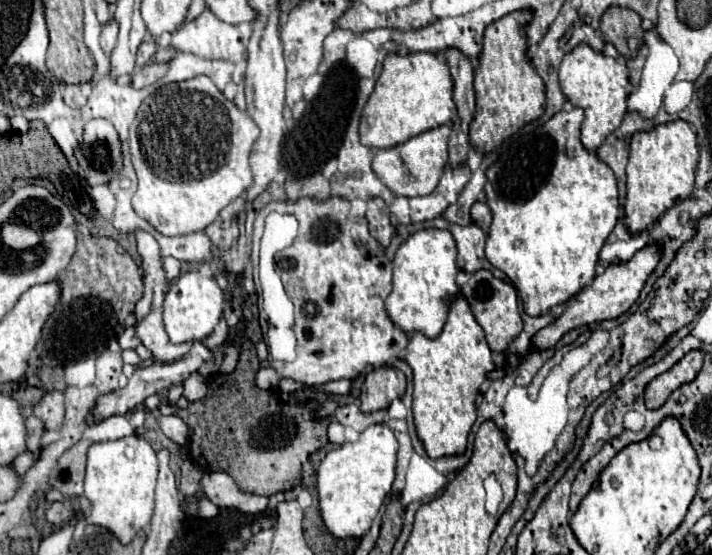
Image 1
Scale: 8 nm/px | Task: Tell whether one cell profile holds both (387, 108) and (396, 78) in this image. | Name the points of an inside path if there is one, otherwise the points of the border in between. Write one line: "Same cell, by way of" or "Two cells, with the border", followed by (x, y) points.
Same cell, by way of (390, 93)

